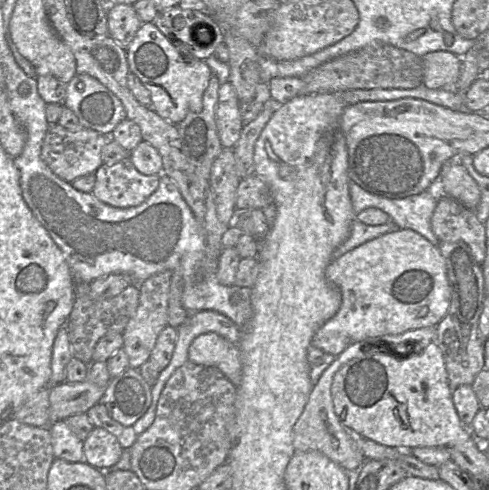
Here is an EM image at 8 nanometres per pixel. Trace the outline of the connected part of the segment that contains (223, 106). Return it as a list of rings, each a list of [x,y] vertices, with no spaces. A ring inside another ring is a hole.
[[[229,82],[220,85],[219,88],[216,125],[222,147],[232,149],[240,138],[243,124],[239,100]]]

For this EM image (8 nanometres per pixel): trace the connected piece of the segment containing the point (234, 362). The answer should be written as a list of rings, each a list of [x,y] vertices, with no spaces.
[[[214,332],[196,337],[188,350],[188,361],[216,367],[236,386],[242,379],[242,361],[238,345]]]

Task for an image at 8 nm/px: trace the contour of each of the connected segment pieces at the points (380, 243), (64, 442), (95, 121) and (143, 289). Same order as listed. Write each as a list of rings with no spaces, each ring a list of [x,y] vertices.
[[[397,229],[370,240],[333,259],[325,270],[328,282],[341,292],[342,301],[337,313],[314,334],[311,346],[337,357],[348,346],[367,338],[398,335],[409,330],[436,327],[450,307],[451,288],[445,259],[437,246],[410,229]]]
[[[55,421],[47,426],[51,435],[54,457],[67,462],[83,461],[83,441],[81,441],[62,421]]]
[[[76,73],[67,84],[63,105],[72,110],[83,128],[111,136],[114,128],[126,118],[120,99],[97,79],[88,74]]]
[[[166,270],[138,284],[140,292],[139,304],[135,314],[130,318],[122,333],[122,348],[128,356],[130,368],[138,369],[150,359],[160,332],[168,325],[168,302],[172,276],[173,272]]]

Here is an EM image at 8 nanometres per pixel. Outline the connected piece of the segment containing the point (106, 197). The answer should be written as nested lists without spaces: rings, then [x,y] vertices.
[[[130,157],[113,164],[102,164],[95,172],[92,193],[100,201],[117,208],[136,207],[153,194],[160,175],[140,173]]]

